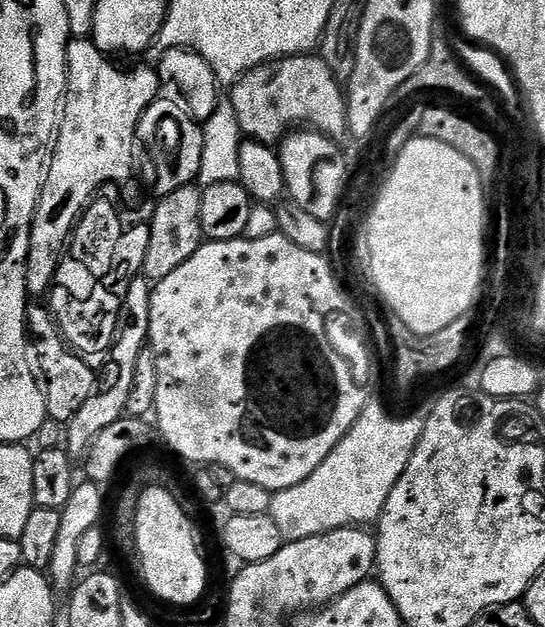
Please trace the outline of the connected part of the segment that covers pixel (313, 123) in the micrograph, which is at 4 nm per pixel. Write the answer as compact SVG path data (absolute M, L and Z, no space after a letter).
M319 55L263 61L258 67L241 73L231 86L232 116L245 138L261 143L279 142L293 127L307 127L333 139L339 138L339 133L343 134L348 127L348 106L345 90L335 77Z

